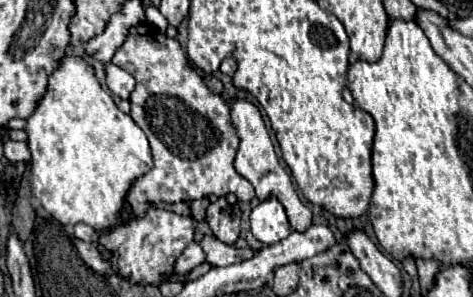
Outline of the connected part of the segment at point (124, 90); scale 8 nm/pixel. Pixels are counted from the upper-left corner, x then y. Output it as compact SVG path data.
M105 63L105 83L107 83L109 91L121 99L129 99L133 87L135 87L135 79L125 69L121 69L113 63Z

